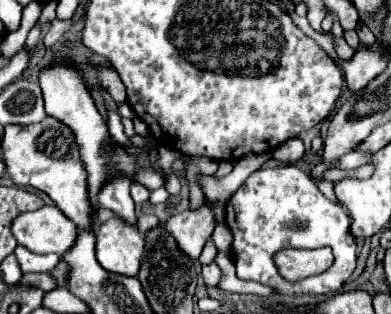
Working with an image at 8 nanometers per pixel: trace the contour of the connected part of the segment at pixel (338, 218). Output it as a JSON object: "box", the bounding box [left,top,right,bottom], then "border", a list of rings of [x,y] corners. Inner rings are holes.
{"box":[225,166,356,294],"border":[[[298,166],[260,168],[256,174],[250,174],[226,203],[225,224],[234,236],[230,256],[236,264],[238,278],[260,282],[278,294],[332,294],[340,290],[356,268],[356,240],[350,232],[346,210],[326,200],[314,180]],[[324,246],[334,252],[334,264],[326,272],[298,282],[288,282],[280,276],[274,262],[278,250],[316,250]]]}

